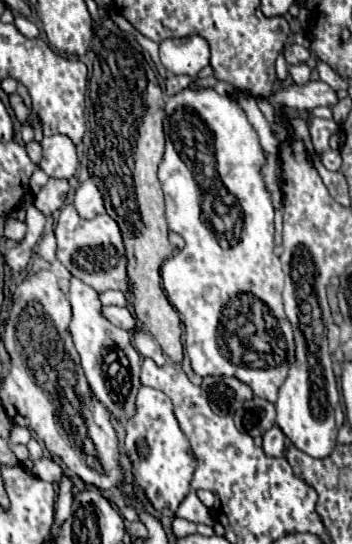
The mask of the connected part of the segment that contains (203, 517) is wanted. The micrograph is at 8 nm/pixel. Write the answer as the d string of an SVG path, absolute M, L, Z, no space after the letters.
M191 491L191 493L183 499L183 503L179 505L177 515L183 517L183 519L187 519L187 521L193 521L193 523L207 523L207 525L209 525L209 519L213 517L211 511L199 501L199 497L197 497L195 491Z

